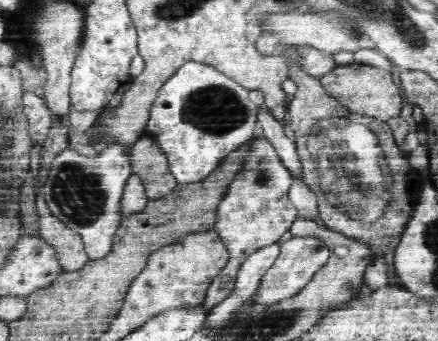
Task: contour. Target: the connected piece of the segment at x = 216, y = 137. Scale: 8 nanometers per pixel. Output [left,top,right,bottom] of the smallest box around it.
[145,61,259,183]

